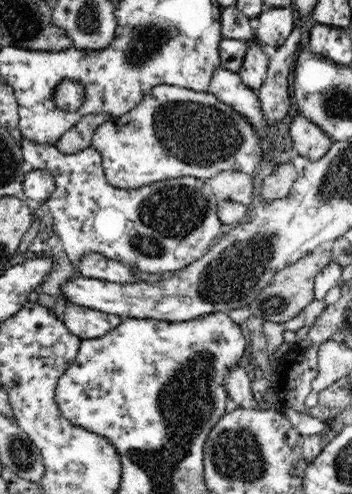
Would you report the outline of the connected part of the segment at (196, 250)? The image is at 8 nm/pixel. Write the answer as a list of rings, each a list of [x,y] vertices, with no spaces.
[[[22,138],[21,151],[29,170],[50,171],[54,177],[55,191],[46,204],[52,212],[61,239],[61,251],[66,253],[77,274],[80,259],[88,253],[97,253],[125,264],[144,277],[167,276],[200,259],[220,235],[223,223],[218,216],[219,202],[208,180],[184,177],[146,184],[138,189],[124,189],[108,183],[103,173],[101,154],[91,146],[84,151],[65,155],[55,146],[41,145]]]

